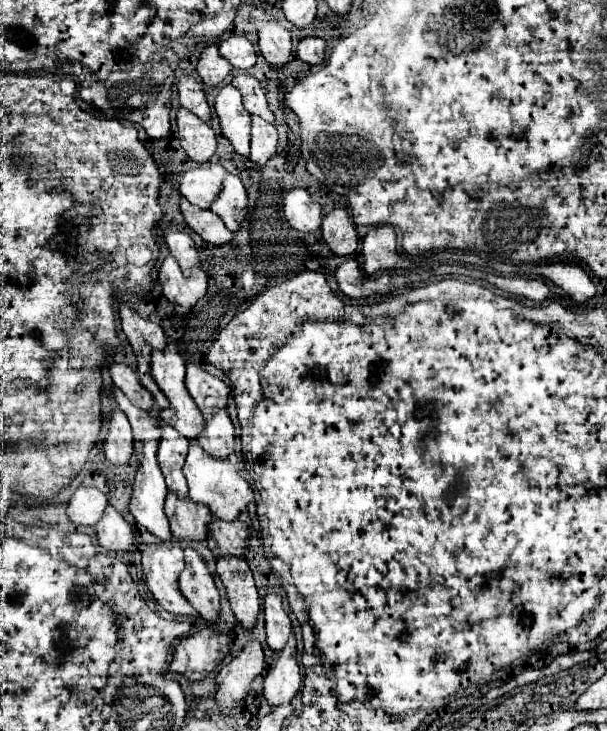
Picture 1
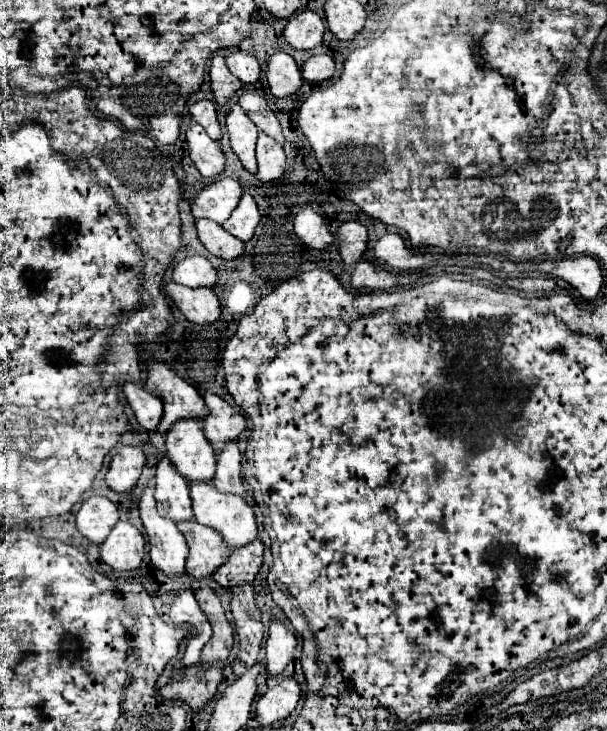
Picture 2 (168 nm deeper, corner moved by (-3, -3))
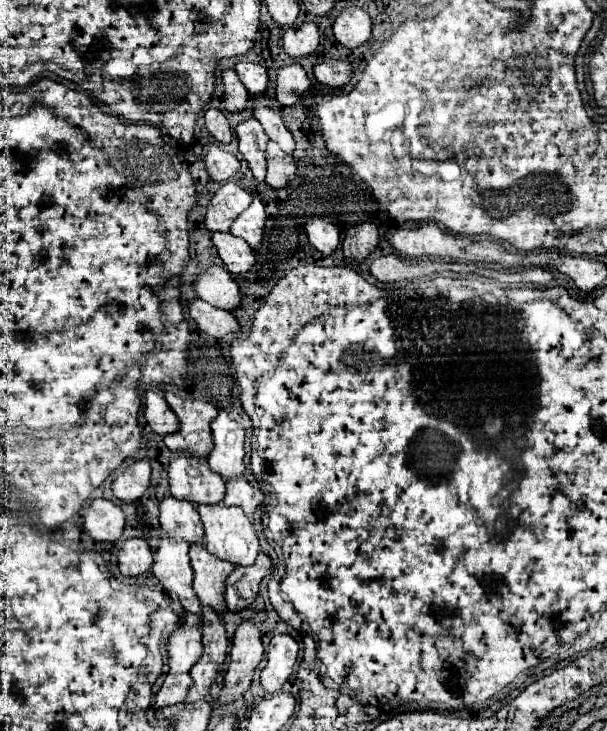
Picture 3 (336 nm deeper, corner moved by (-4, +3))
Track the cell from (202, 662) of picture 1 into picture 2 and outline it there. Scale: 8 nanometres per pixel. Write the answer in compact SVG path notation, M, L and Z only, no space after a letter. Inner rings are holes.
M201 664L191 666L181 682L171 682L161 688L161 696L167 700L181 700L191 706L193 712L201 712L215 696L221 682L221 664L203 668Z

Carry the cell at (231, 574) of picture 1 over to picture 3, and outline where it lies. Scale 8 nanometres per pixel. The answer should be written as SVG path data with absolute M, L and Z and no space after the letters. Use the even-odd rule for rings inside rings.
M242 620L234 632L230 664L224 674L220 704L232 702L236 696L248 690L254 670L262 660L262 654L264 654L264 646L260 640L260 630L256 628L254 620Z

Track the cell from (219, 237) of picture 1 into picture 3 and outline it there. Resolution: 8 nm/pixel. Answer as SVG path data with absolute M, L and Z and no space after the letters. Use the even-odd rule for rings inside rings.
M212 232L210 238L228 272L244 274L252 268L252 264L256 260L254 250L248 248L248 244L242 238L234 236L230 232Z

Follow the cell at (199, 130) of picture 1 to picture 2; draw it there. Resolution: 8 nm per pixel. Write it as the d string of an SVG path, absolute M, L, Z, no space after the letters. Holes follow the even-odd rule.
M191 124L187 130L187 142L191 158L205 178L215 178L225 170L225 156L219 148L219 142L211 140L199 124Z

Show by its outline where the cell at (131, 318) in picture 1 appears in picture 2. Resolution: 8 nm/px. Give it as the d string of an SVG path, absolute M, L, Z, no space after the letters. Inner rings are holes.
M149 360L147 370L149 370L149 376L147 376L145 388L151 394L159 396L165 406L161 426L157 426L159 434L167 434L171 426L179 420L187 420L187 418L203 420L209 414L201 394L183 378L179 378L169 368L169 364Z

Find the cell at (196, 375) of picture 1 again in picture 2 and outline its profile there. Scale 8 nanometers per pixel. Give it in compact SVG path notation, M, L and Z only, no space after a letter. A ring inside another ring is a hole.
M203 392L203 400L209 408L209 416L203 420L203 432L215 454L219 454L229 442L239 438L239 434L247 428L247 420L217 394Z

